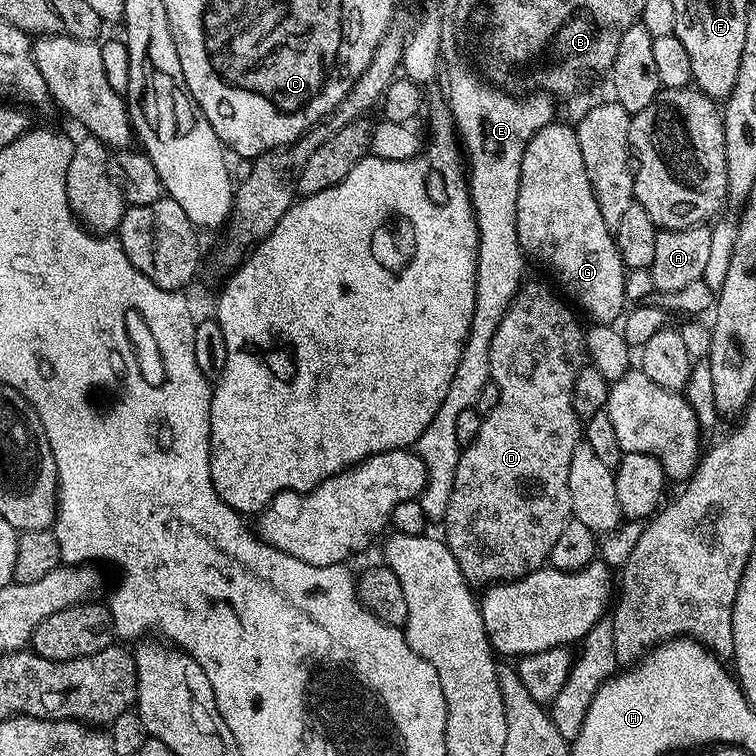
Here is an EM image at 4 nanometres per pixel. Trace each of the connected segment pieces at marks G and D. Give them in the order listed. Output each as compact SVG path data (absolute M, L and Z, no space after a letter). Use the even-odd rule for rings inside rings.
M559 122L548 124L536 132L526 146L518 188L518 238L529 259L534 258L549 266L560 276L560 282L569 296L567 299L588 313L591 323L613 325L623 315L622 308L627 303L626 269L618 254L615 235L603 221L597 199L594 198L576 131L571 125L568 127Z
M525 283L519 294L512 300L512 305L506 310L502 322L498 322L498 330L494 330L494 338L490 342L488 361L492 367L491 381L497 384L500 397L498 404L481 419L478 438L474 438L474 442L467 445L460 453L460 461L454 474L454 490L450 490L450 502L442 521L442 527L444 527L442 539L447 544L450 554L454 554L454 562L458 562L464 579L472 586L477 586L476 584L489 586L500 581L522 579L524 575L545 567L554 542L558 542L558 537L562 535L562 529L565 528L566 522L573 519L570 486L567 485L567 479L570 475L570 462L574 450L582 442L582 421L574 410L572 391L574 390L574 378L586 364L586 349L584 347L586 332L583 327L580 329L575 314L571 312L573 309L563 299L561 300L544 284Z

